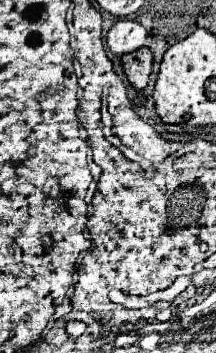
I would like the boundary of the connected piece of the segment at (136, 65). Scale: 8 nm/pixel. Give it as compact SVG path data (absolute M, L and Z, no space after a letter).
M138 48L134 52L128 52L126 56L122 56L122 66L124 66L124 74L128 78L128 82L136 88L142 90L148 84L148 76L152 70L152 52L150 48Z

